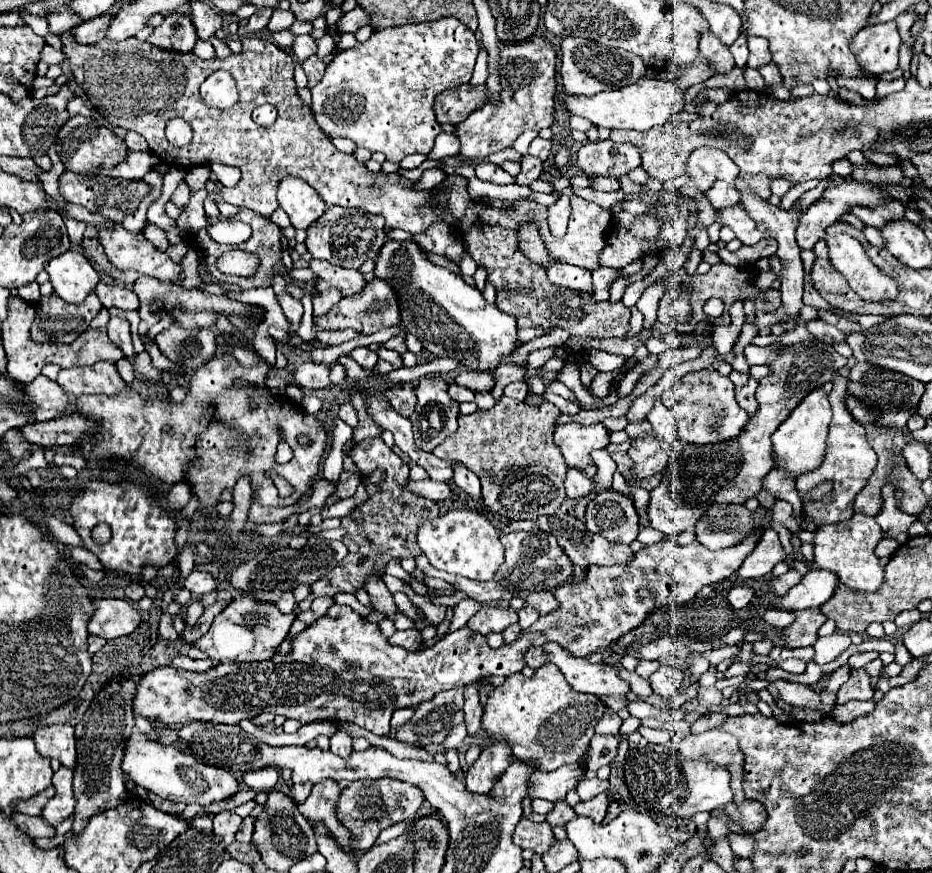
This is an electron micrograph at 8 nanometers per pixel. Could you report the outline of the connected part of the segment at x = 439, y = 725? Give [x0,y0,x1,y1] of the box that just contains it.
[396,687,464,743]

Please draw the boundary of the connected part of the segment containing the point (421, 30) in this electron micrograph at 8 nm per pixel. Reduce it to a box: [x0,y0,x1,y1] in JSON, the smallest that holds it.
[312,17,478,163]

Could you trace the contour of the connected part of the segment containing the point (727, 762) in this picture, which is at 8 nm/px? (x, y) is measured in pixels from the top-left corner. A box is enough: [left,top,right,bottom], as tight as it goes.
[670,729,744,803]

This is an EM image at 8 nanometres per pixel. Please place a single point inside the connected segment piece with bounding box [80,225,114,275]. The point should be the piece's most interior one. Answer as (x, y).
(90, 244)

